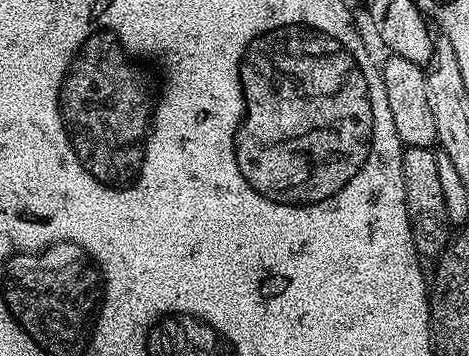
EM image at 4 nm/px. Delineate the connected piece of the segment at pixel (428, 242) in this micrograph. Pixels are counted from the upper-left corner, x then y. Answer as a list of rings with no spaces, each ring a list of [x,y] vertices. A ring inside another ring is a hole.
[[[406,147],[401,160],[401,176],[405,180],[405,200],[415,253],[424,259],[438,259],[451,240],[453,227],[445,212],[445,191],[441,189],[441,171],[437,168],[436,151],[432,148]]]

